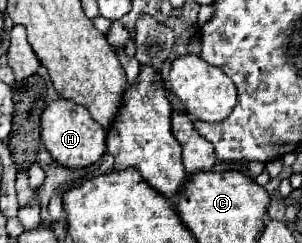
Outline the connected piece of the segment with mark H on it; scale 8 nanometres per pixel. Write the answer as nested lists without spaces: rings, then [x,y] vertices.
[[[60,98],[52,102],[42,112],[40,128],[42,128],[42,142],[46,144],[52,158],[64,168],[70,168],[70,170],[88,168],[96,164],[106,152],[106,130],[96,120],[92,120],[90,112],[84,106],[78,106],[70,100]]]

